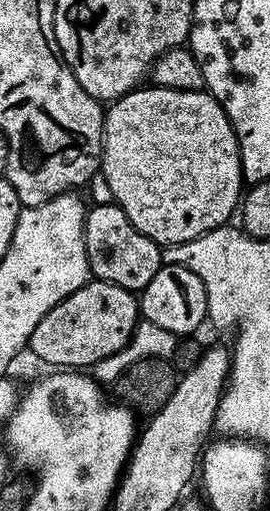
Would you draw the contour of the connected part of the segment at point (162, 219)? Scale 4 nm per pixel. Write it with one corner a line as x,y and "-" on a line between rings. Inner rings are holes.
138,87
132,93
125,93
117,101
112,102
104,110
105,132
103,134
103,144
101,147
101,168
100,172
105,173
105,185
109,188
109,193
115,204
124,211
127,219
135,223
143,235
147,235
152,241
156,241
162,247
171,245
182,245
191,239
199,239
212,229
222,228
229,216
236,214
239,209
239,202
243,196
243,178
241,176
241,152
235,131
231,127
229,117
223,111
223,107
207,91
195,89
163,89
160,87

